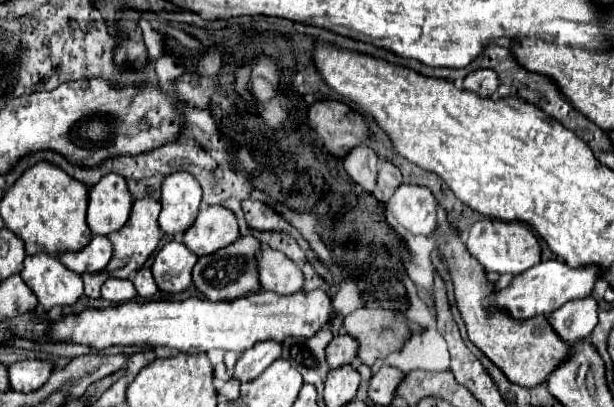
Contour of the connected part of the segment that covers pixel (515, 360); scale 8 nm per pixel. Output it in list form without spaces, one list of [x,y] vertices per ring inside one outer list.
[[[448,228],[446,244],[440,246],[440,254],[444,262],[450,266],[456,302],[462,314],[462,320],[468,328],[468,338],[474,342],[476,348],[480,348],[492,364],[496,364],[504,376],[518,386],[534,388],[548,380],[548,376],[570,358],[570,344],[562,342],[554,330],[550,330],[550,324],[546,322],[546,316],[542,318],[530,318],[530,322],[514,322],[512,318],[506,318],[506,314],[488,314],[484,310],[482,302],[486,300],[486,294],[494,292],[494,286],[488,284],[486,274],[482,272],[482,266],[476,258],[470,258],[466,252],[466,246],[460,238],[460,234],[454,228]]]

